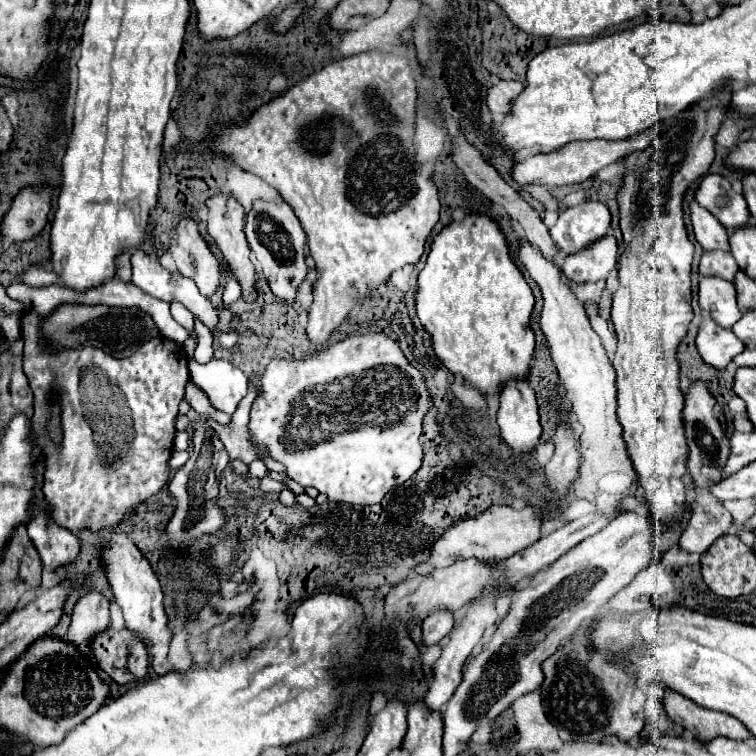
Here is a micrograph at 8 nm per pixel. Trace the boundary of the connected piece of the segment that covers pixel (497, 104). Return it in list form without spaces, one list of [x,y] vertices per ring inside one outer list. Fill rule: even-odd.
[[[499,80],[495,86],[489,88],[487,94],[487,106],[491,112],[499,114],[507,114],[511,112],[511,104],[515,100],[515,96],[519,96],[519,92],[523,92],[523,84],[521,82],[511,82],[511,80]]]

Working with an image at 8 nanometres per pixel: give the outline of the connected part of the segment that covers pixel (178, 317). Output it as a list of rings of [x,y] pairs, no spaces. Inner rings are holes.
[[[176,301],[170,303],[170,311],[174,320],[186,330],[191,332],[194,329],[193,315],[182,304]]]

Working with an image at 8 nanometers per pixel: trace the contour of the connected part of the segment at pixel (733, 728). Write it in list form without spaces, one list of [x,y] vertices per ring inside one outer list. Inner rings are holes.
[[[667,690],[665,710],[673,722],[681,724],[685,730],[691,730],[699,742],[711,742],[717,736],[731,740],[747,740],[751,736],[751,732],[747,732],[737,718],[715,710],[705,710],[673,690]]]

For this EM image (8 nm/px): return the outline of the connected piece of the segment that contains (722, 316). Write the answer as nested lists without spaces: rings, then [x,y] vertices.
[[[701,274],[697,296],[703,312],[709,312],[709,316],[723,328],[731,328],[743,316],[735,300],[733,284],[723,278]]]

